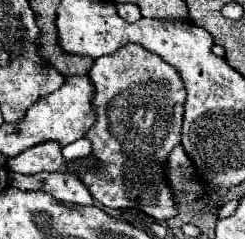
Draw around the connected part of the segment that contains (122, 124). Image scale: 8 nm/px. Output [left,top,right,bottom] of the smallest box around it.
[69,45,185,221]

